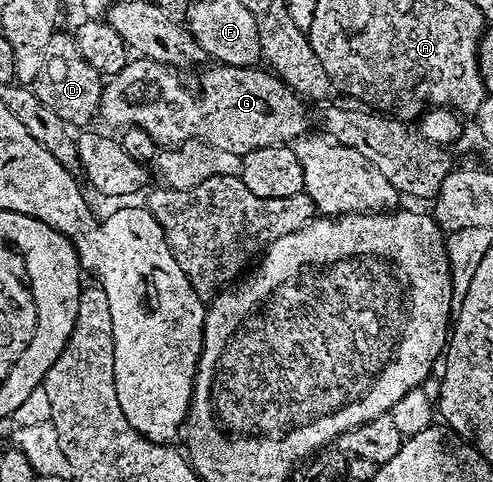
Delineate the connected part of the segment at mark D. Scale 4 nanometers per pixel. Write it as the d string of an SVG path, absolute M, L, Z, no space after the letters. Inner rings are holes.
M59 31L53 36L53 44L49 46L49 55L45 58L43 67L39 75L34 79L31 86L33 94L59 119L63 119L70 127L85 125L94 116L98 116L101 107L101 90L103 88L103 78L101 73L83 57L77 49L76 40L69 37L65 31Z

